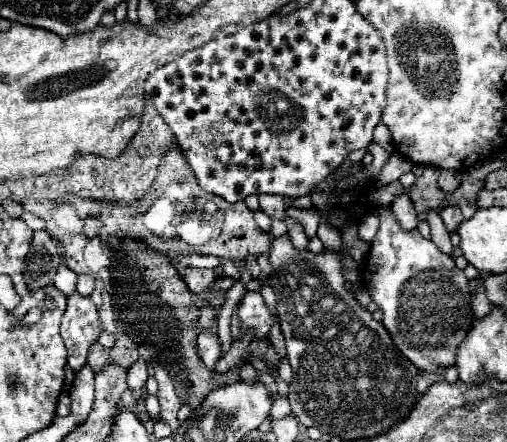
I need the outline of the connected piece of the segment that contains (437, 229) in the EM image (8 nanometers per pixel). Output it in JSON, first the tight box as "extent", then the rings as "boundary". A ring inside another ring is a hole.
{"extent":[425,210,453,254],"boundary":[[[427,210],[425,216],[427,216],[425,220],[427,220],[429,226],[431,226],[431,240],[433,240],[445,254],[451,254],[451,252],[453,252],[453,246],[451,246],[449,232],[447,232],[441,216],[439,216],[435,210]]]}

